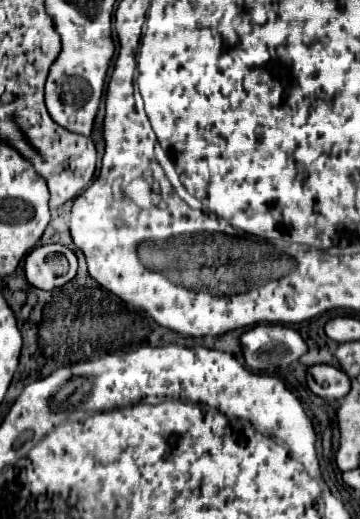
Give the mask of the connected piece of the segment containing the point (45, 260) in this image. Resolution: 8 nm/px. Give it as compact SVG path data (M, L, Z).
M46 244L34 248L26 256L26 278L40 290L54 290L76 276L76 254L62 244Z

